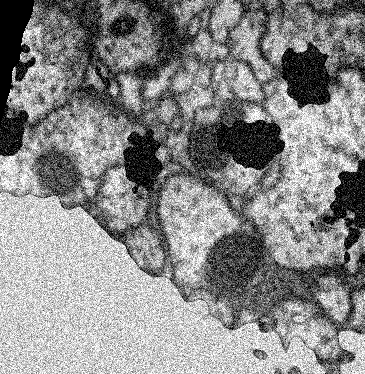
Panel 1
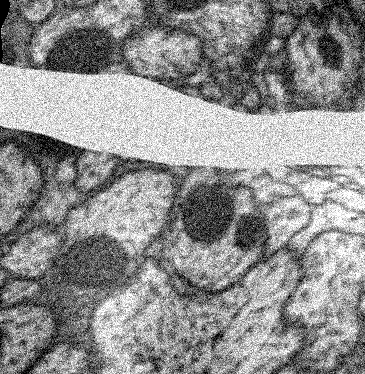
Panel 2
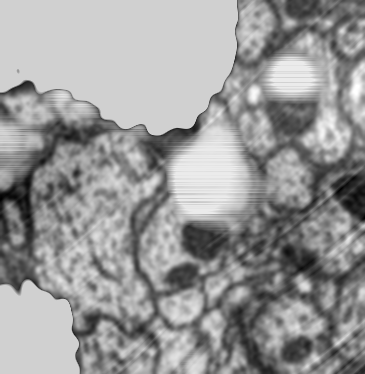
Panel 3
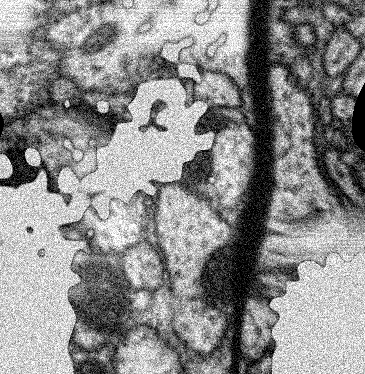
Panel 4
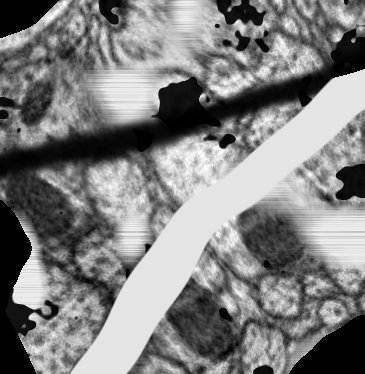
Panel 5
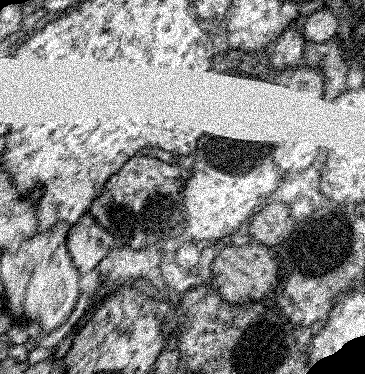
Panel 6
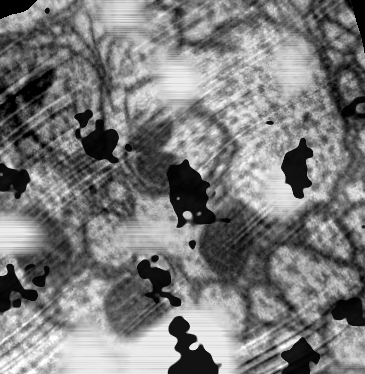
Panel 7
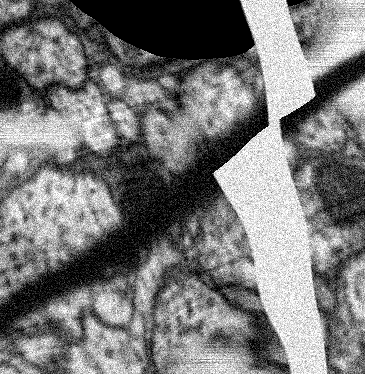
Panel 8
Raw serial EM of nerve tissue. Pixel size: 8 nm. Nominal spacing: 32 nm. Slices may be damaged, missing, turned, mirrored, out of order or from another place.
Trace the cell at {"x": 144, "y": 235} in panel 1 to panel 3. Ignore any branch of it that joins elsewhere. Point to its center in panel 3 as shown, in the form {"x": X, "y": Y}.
{"x": 256, "y": 131}

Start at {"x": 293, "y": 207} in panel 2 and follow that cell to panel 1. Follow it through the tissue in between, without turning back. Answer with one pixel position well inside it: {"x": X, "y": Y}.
{"x": 232, "y": 79}

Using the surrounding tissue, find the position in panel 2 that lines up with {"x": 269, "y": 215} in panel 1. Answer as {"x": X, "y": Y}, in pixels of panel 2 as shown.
{"x": 147, "y": 287}

